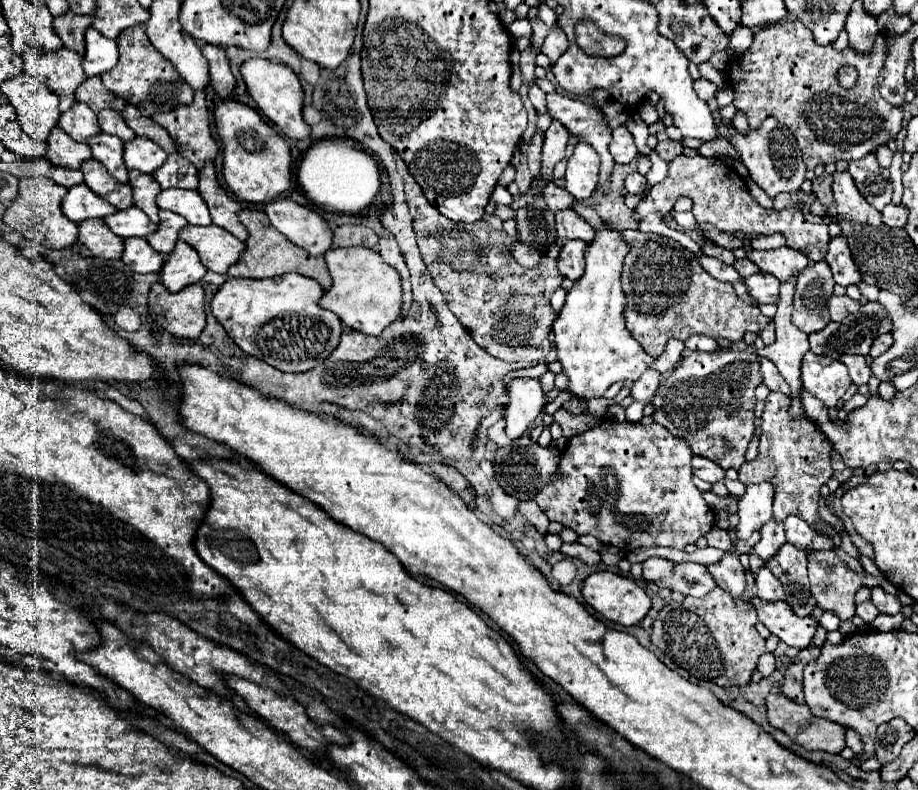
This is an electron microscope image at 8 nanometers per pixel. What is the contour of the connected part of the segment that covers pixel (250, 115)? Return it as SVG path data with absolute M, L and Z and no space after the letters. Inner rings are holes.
M221 101L215 107L215 125L223 141L223 179L227 187L249 203L269 203L291 185L291 149L261 115L239 101Z

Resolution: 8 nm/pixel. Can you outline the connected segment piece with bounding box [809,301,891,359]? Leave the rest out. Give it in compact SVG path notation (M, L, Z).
M869 301L867 305L863 305L859 309L857 315L847 315L841 323L833 323L831 321L823 331L811 333L809 335L809 343L811 343L811 351L815 351L817 355L825 355L825 341L823 341L823 337L829 337L829 359L841 359L841 355L845 355L845 353L867 355L873 339L877 335L883 335L883 333L889 333L889 331L891 331L891 319L887 319L885 309L879 307L877 301Z

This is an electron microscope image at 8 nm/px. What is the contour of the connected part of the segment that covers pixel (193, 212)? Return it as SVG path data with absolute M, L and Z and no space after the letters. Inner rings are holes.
M163 189L157 195L159 209L167 209L173 213L183 215L191 225L209 225L211 215L207 211L207 205L203 203L203 197L197 191L185 191L185 189Z

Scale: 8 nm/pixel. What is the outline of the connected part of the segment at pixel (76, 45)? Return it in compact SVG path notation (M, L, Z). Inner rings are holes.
M69 11L69 13L53 19L53 29L67 49L83 55L83 51L85 51L85 31L91 23L93 23L91 15L75 15L75 13Z

